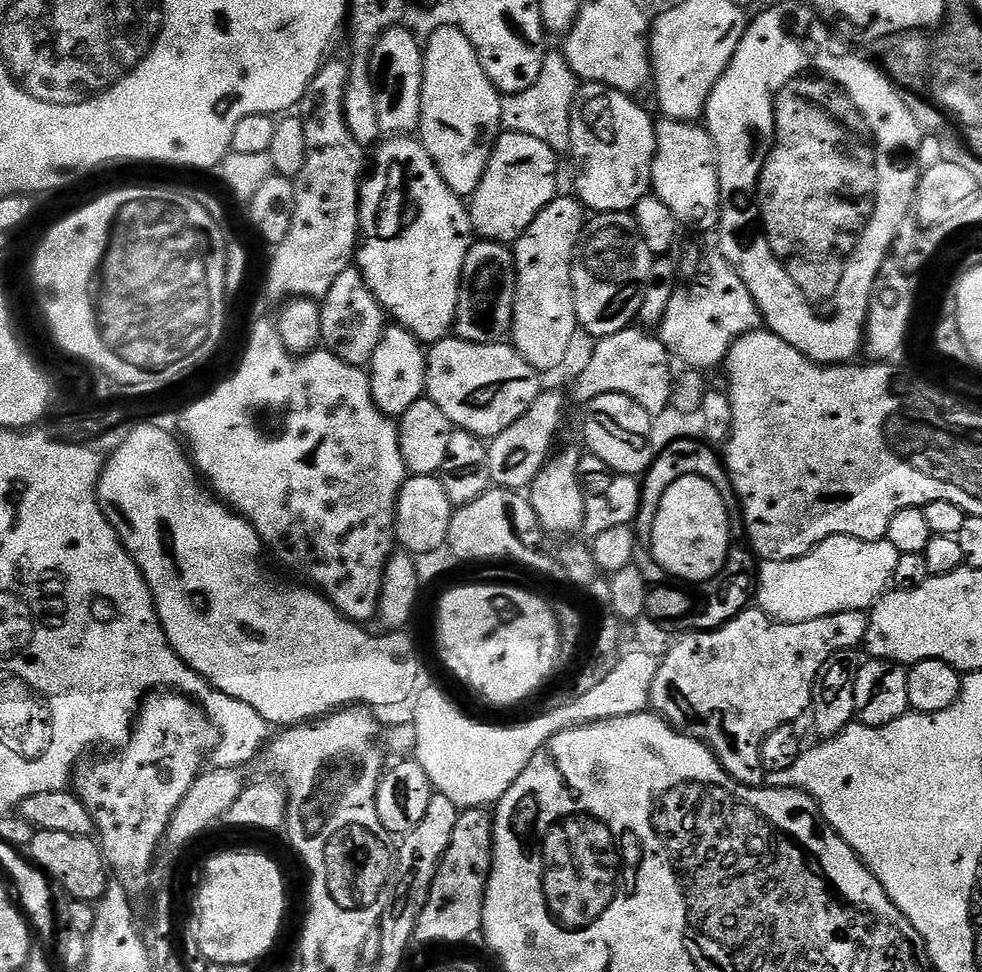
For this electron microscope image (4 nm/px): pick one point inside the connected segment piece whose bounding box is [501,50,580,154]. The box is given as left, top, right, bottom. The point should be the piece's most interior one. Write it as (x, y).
(544, 111)

